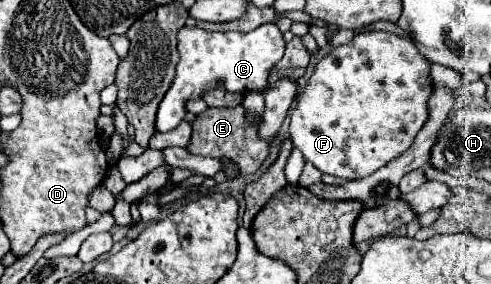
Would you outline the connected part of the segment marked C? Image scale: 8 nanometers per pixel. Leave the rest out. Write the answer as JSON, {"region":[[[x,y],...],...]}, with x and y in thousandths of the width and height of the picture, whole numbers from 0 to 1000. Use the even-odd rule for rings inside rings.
{"region":[[[536,85],[515,113],[426,113],[413,99],[373,92],[360,113],[365,225],[360,261],[320,387],[320,458],[344,465],[365,444],[381,401],[377,366],[385,352],[413,345],[430,310],[454,303],[462,324],[511,324],[544,303],[548,239],[560,232],[580,183],[580,134],[564,85]]]}

